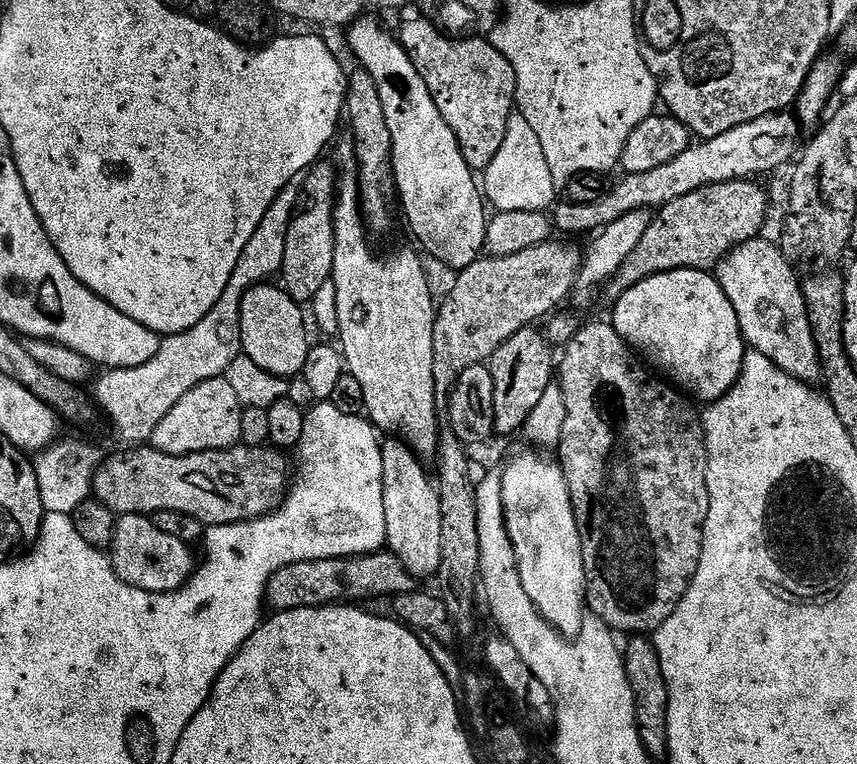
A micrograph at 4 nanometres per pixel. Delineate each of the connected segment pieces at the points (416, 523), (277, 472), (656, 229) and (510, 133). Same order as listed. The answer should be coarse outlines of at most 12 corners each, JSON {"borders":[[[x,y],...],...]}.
{"borders":[[[380,444],[386,548],[411,576],[440,565],[440,497],[421,457]],[[129,447],[100,464],[109,513],[177,512],[204,526],[265,515],[283,451],[183,456]],[[744,180],[669,201],[612,278],[711,269],[763,229],[770,200]],[[509,115],[482,172],[496,212],[544,212],[553,180],[524,117]]]}

